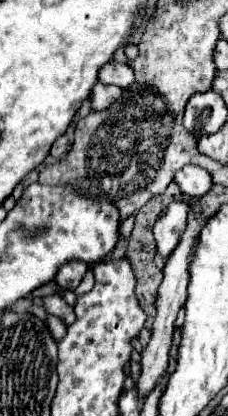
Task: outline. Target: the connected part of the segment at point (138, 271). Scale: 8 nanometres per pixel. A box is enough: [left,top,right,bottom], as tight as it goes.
[126,183,182,321]

